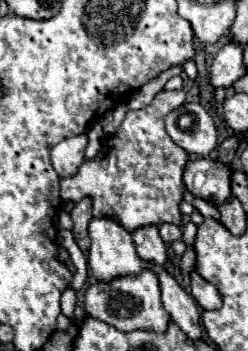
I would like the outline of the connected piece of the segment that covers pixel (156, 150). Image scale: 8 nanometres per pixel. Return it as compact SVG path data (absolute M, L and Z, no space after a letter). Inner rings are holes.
M161 90L145 108L129 110L119 130L111 136L111 144L103 144L93 160L83 162L77 176L61 180L61 200L77 202L93 196L93 216L115 218L127 232L163 222L179 226L179 204L185 192L183 170L189 154L169 138L163 120L183 102L183 90Z

